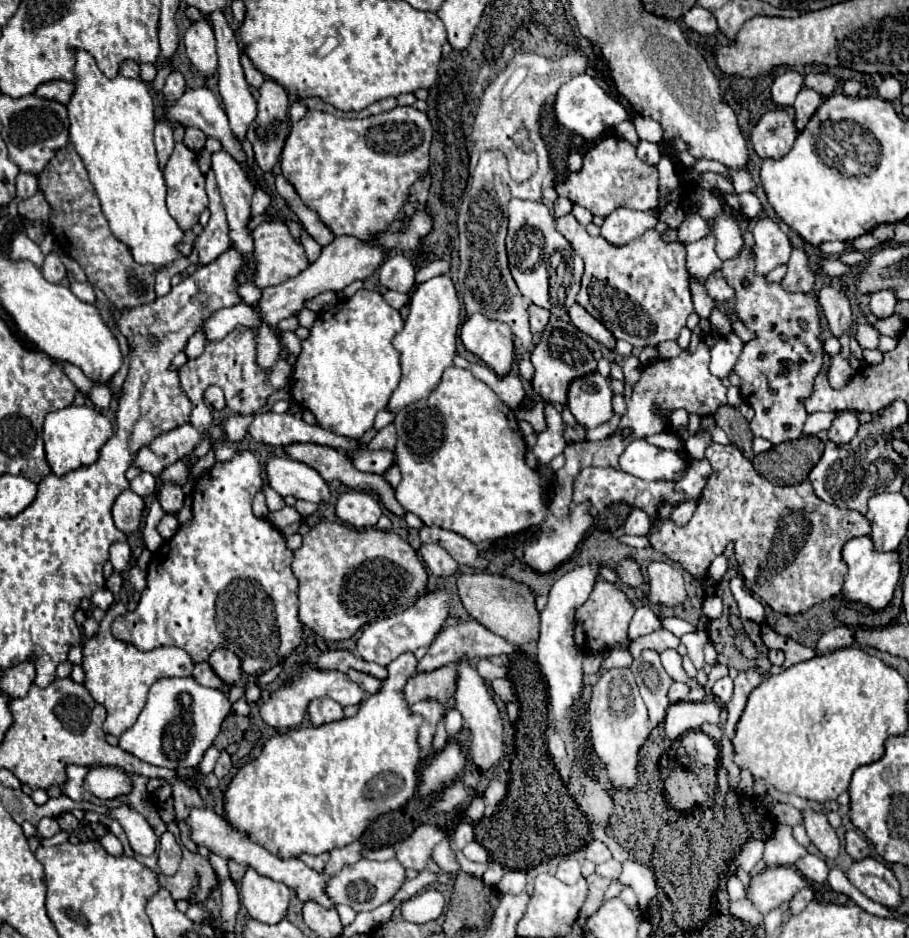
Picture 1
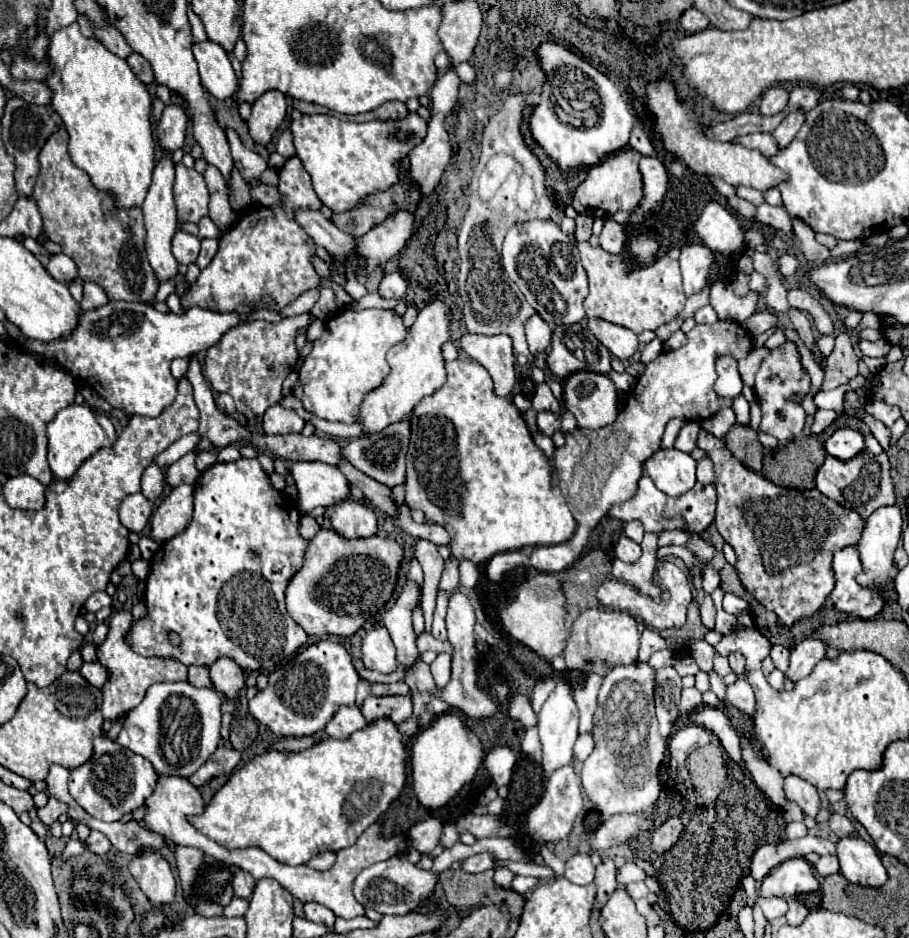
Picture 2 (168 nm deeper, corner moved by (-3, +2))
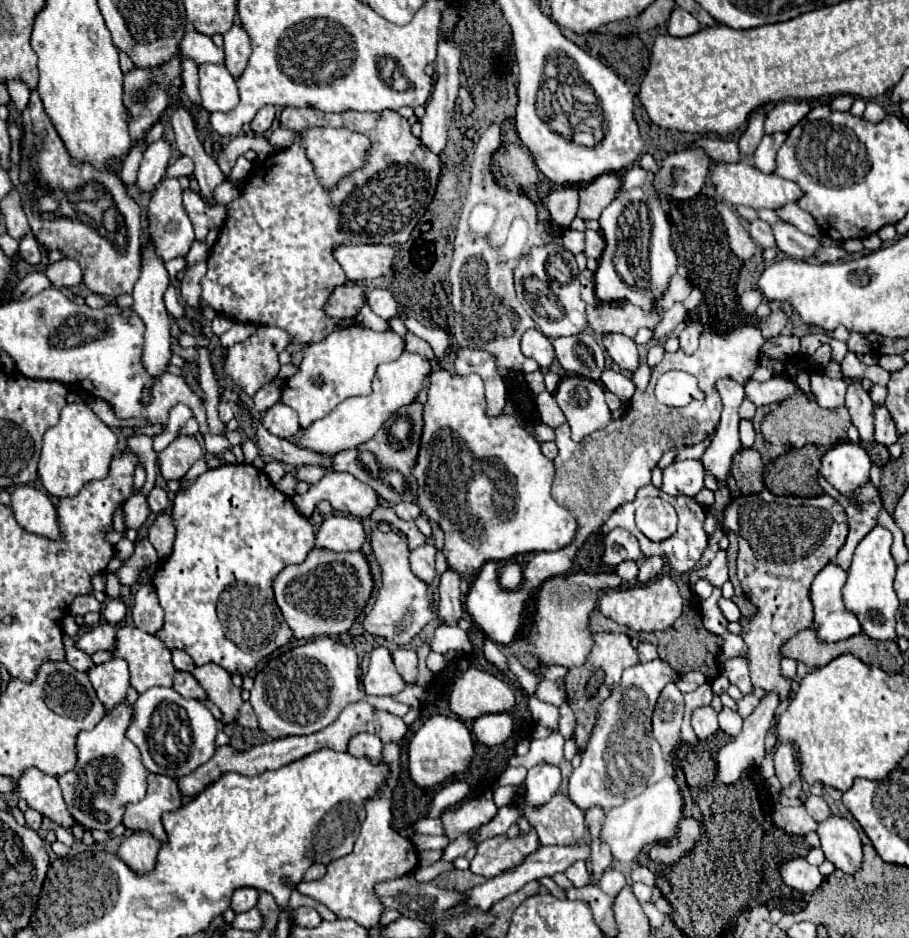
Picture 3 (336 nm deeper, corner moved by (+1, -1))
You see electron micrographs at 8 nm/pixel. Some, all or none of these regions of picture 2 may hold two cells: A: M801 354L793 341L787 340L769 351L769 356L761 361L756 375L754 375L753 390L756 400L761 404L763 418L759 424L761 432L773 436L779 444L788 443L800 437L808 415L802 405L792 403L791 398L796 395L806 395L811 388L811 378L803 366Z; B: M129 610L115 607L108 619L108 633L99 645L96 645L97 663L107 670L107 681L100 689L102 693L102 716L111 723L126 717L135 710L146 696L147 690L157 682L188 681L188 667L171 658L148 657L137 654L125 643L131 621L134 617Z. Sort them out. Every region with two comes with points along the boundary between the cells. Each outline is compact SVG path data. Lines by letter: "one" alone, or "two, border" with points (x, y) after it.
A: one
B: one

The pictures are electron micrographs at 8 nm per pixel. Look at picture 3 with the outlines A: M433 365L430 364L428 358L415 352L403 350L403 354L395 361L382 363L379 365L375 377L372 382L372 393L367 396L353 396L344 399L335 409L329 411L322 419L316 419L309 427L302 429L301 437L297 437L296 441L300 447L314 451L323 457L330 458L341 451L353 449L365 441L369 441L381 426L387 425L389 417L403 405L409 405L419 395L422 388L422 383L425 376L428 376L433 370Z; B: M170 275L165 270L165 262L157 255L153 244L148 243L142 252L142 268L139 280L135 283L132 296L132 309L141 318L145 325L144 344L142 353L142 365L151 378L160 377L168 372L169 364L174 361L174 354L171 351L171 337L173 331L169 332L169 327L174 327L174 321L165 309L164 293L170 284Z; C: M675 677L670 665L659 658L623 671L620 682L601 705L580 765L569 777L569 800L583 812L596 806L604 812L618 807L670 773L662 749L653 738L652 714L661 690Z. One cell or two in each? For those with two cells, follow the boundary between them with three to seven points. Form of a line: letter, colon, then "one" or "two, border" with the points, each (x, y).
A: one
B: one
C: one

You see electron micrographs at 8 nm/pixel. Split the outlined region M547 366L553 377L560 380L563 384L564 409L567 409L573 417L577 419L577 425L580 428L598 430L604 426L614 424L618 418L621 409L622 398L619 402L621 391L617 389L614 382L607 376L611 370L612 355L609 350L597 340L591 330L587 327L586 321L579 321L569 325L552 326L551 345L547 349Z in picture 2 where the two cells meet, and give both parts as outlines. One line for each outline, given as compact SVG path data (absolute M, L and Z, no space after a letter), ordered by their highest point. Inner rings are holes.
M585 320L575 324L552 326L551 345L547 351L547 366L553 377L561 382L575 372L596 370L598 374L607 375L612 369L612 355L589 330Z
M596 370L575 372L562 384L562 405L577 419L578 427L598 430L616 422L622 404L619 396L622 397L622 394L606 374L598 374Z

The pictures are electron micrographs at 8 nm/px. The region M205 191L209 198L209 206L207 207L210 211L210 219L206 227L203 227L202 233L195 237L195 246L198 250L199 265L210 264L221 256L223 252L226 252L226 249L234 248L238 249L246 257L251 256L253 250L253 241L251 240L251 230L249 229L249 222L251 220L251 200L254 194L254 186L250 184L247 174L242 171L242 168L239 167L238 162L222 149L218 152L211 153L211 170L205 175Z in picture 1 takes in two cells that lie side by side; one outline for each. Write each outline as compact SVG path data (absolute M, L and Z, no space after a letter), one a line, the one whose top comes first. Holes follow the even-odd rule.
M222 149L211 153L211 169L214 172L215 180L219 188L219 195L223 208L227 214L228 225L230 228L231 246L238 249L246 257L251 256L253 250L253 241L251 240L251 230L249 222L251 220L251 200L254 194L254 186L250 184L247 174L239 167L238 162Z
M213 170L205 175L205 191L209 198L210 219L202 233L195 237L195 246L198 250L199 265L210 264L221 256L226 249L231 248L230 228L227 214L223 208L219 188Z

